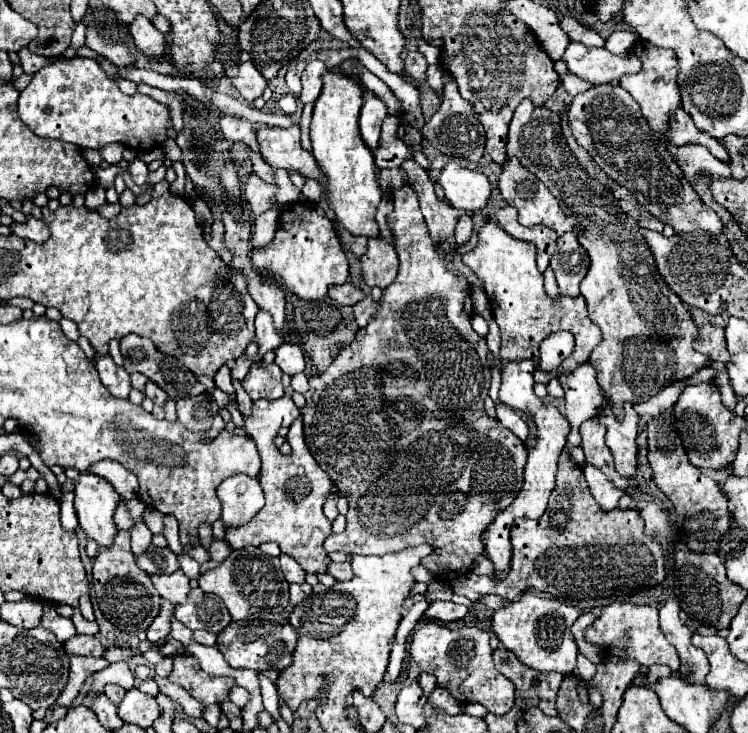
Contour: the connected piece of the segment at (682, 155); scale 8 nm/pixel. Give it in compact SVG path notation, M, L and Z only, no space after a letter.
M685 144L685 146L673 148L673 158L689 182L695 182L697 172L701 172L701 170L711 178L713 176L731 176L729 166L723 164L721 160L717 160L707 148L699 146L699 144Z

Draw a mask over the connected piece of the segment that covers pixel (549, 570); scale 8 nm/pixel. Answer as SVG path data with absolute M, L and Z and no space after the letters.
M569 448L559 456L559 470L557 470L557 482L549 496L549 506L545 514L539 520L527 520L517 518L515 526L511 530L511 542L513 542L513 562L511 572L503 582L497 582L497 586L491 586L489 576L475 576L473 572L461 574L457 580L451 582L453 594L467 596L471 602L477 602L479 598L487 594L499 594L507 600L519 600L525 590L539 590L555 598L565 600L615 600L615 602L627 602L637 592L647 590L665 578L665 566L661 556L659 542L651 540L645 534L645 522L639 516L637 508L613 508L603 510L591 496L589 486L583 478L581 468L569 458Z

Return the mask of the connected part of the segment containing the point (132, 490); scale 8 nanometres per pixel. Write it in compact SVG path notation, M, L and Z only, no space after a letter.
M99 460L93 466L89 466L87 472L89 474L95 474L95 476L101 476L103 480L107 480L117 490L117 494L123 500L131 500L131 498L137 496L137 490L139 490L137 478L131 472L127 472L123 468L123 464L119 464L119 462Z

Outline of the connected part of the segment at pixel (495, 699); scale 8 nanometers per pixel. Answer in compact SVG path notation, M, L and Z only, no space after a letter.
M435 622L421 624L411 642L411 658L419 664L423 672L435 674L437 686L447 688L459 702L483 704L491 714L503 716L515 704L515 684L505 678L493 664L493 650L489 646L489 632L475 626L451 630Z

